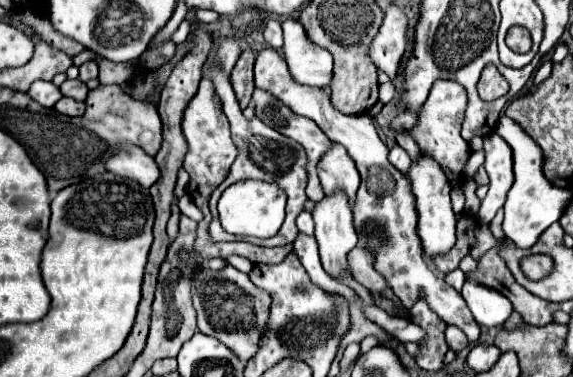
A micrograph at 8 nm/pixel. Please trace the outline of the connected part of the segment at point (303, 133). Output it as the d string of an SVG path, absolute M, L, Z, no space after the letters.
M254 89L252 103L256 109L256 117L262 123L276 125L274 129L278 129L282 135L298 141L306 149L308 157L316 157L316 161L308 163L306 171L308 171L308 175L314 175L314 193L310 193L310 199L320 201L322 199L322 185L316 175L316 163L324 155L324 151L328 151L330 139L326 139L326 135L322 133L322 129L314 121L296 115L290 107L280 103L280 99L274 99L274 95L270 95L268 91Z

